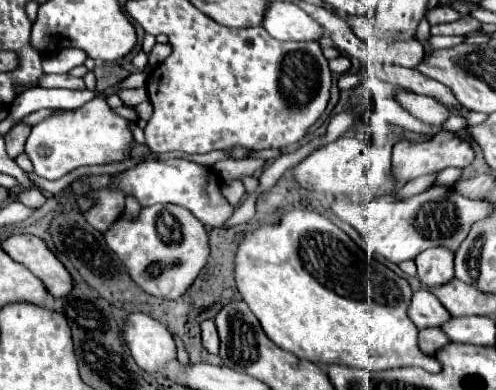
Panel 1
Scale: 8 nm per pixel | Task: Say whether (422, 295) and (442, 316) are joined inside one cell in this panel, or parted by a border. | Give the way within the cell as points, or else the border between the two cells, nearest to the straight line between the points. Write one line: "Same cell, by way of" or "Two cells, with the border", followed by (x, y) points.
Same cell, by way of (434, 304)

